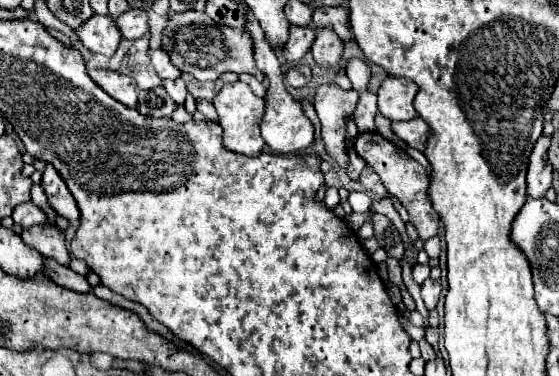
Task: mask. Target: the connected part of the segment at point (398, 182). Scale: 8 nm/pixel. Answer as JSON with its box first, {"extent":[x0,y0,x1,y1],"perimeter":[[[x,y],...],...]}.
{"extent":[354,130,440,240],"perimeter":[[[376,130],[360,132],[354,140],[354,150],[380,176],[380,180],[388,188],[388,192],[394,198],[398,198],[400,204],[406,208],[406,212],[410,216],[410,222],[418,230],[418,236],[422,240],[428,240],[428,238],[436,236],[438,226],[440,226],[440,218],[430,204],[430,196],[428,196],[430,176],[428,176],[428,172],[414,158],[410,158],[404,150],[398,150],[392,142],[388,142],[386,138],[380,138],[380,134]]]}

